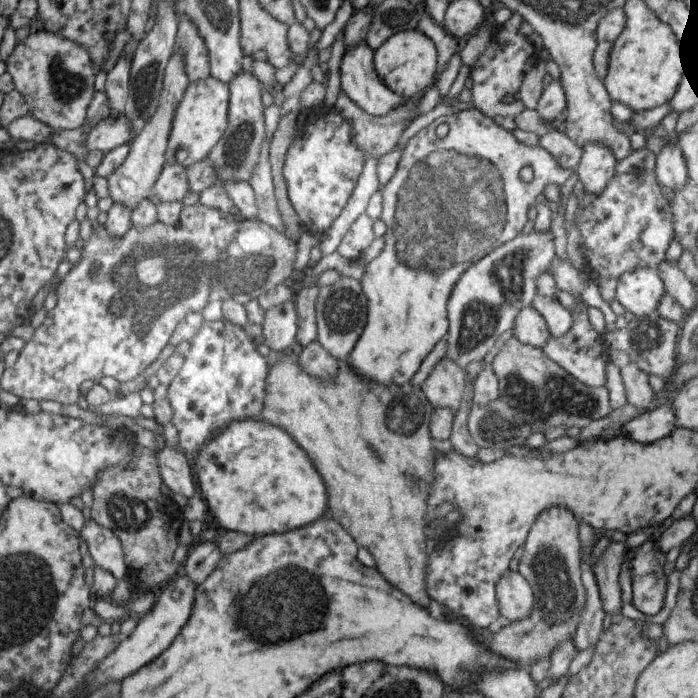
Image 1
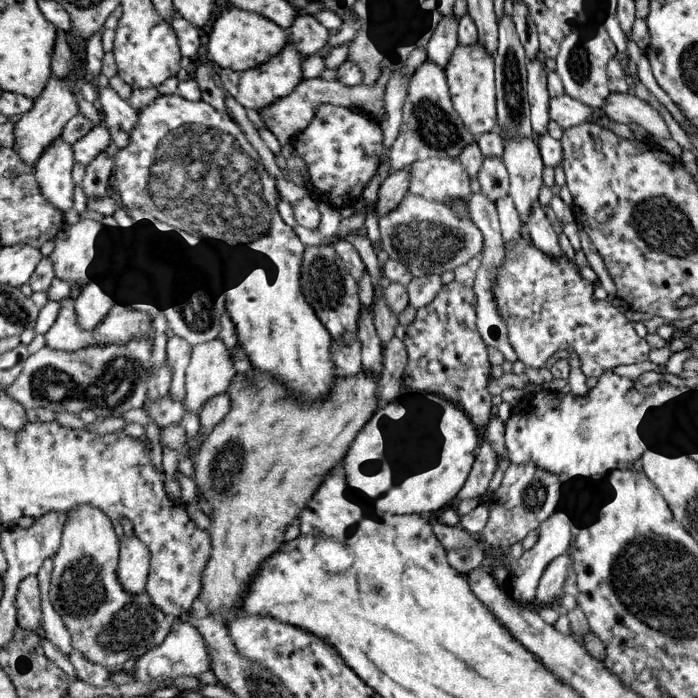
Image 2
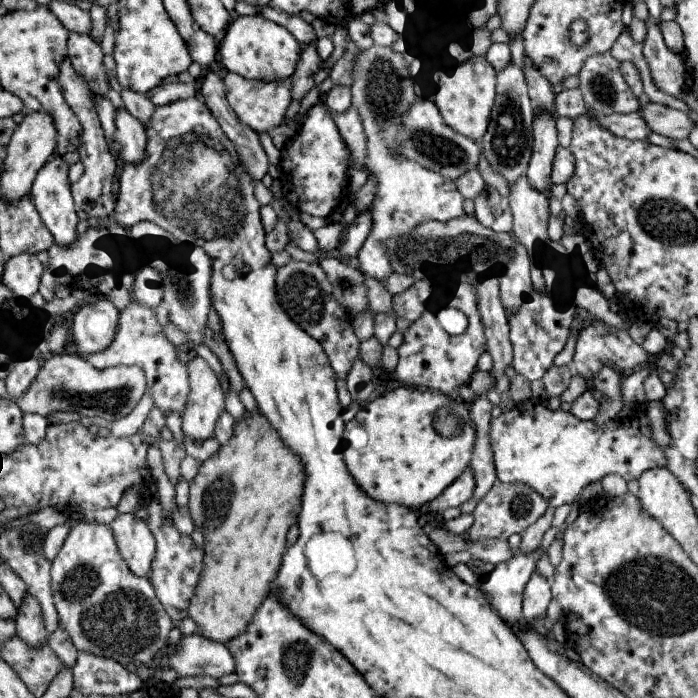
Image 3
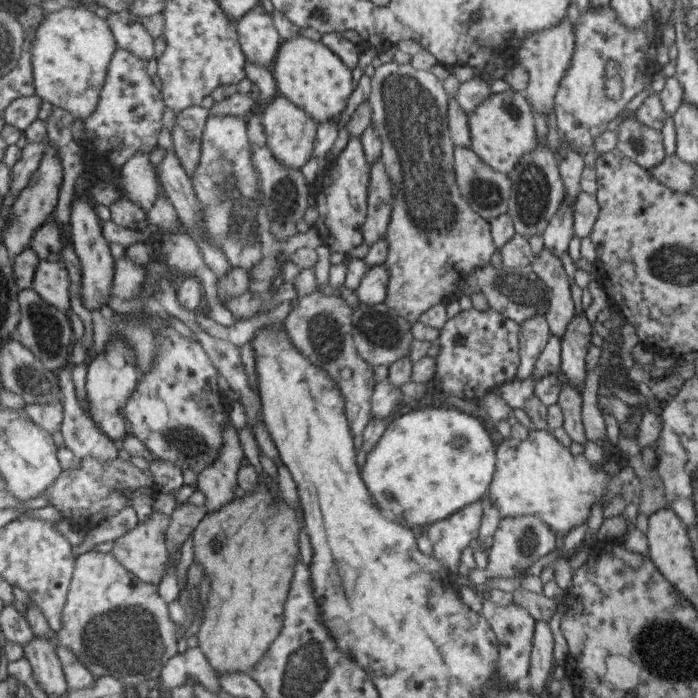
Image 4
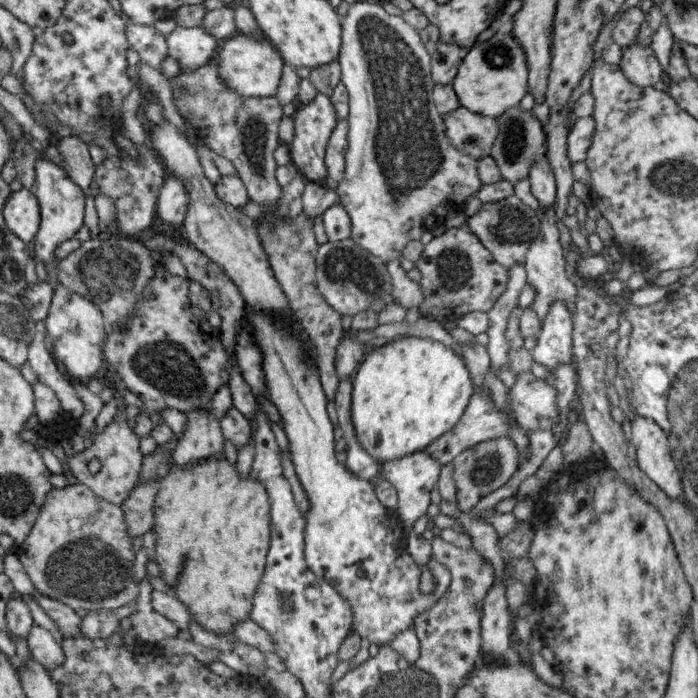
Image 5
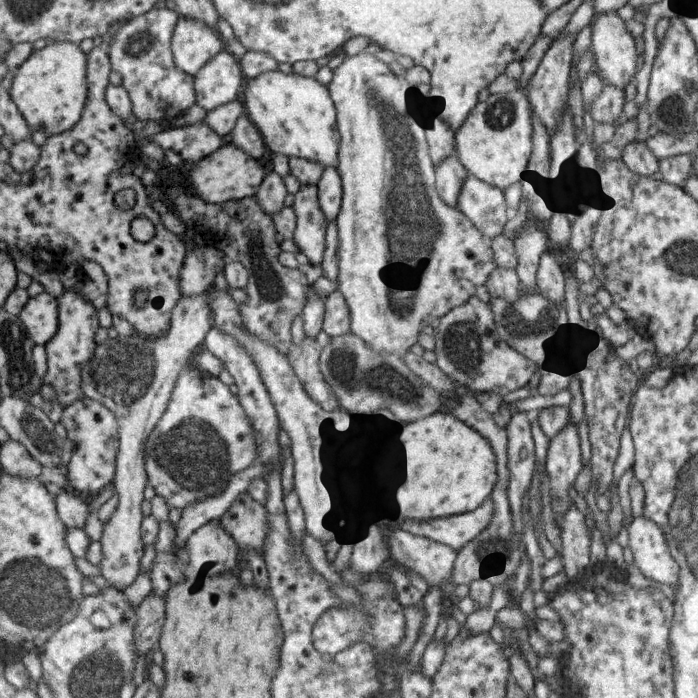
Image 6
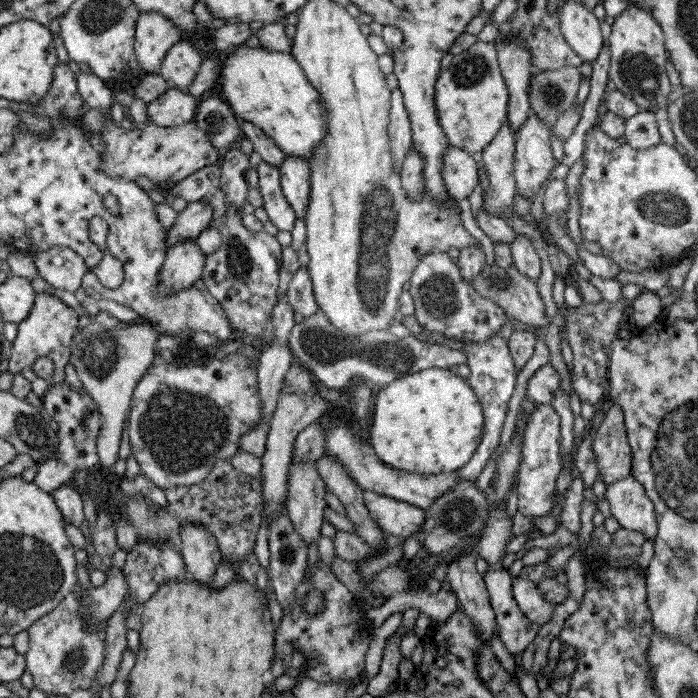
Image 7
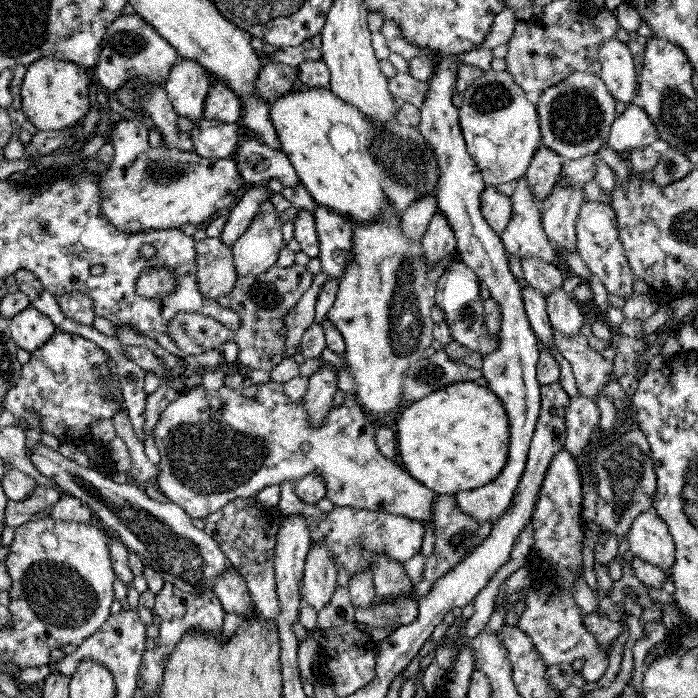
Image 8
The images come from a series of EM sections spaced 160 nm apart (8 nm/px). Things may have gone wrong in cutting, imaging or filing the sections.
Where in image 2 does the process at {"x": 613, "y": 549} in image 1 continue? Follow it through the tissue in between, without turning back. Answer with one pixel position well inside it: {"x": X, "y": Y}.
{"x": 30, "y": 598}

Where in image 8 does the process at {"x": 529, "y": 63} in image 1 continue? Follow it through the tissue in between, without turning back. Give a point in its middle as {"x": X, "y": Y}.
{"x": 135, "y": 50}

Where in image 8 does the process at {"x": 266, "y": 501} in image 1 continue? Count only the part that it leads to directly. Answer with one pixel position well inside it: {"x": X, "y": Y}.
{"x": 455, "y": 438}

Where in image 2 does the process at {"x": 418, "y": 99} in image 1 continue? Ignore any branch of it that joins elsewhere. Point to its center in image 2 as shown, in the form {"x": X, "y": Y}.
{"x": 286, "y": 119}

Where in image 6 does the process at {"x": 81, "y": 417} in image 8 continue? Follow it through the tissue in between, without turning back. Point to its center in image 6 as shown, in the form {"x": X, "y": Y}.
{"x": 73, "y": 346}

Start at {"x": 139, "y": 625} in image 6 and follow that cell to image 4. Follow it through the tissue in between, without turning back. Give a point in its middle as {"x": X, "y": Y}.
{"x": 184, "y": 518}

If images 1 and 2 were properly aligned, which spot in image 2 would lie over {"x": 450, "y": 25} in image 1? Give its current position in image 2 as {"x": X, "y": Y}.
{"x": 198, "y": 4}

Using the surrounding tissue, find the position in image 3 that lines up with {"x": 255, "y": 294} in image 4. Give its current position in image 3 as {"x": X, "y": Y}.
{"x": 228, "y": 261}

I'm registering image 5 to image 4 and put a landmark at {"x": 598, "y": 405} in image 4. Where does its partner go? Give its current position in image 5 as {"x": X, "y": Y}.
{"x": 580, "y": 327}

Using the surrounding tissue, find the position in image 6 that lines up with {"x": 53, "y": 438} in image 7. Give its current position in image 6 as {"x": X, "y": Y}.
{"x": 74, "y": 461}

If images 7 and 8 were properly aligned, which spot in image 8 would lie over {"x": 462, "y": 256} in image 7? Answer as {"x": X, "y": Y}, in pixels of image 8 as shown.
{"x": 490, "y": 283}

